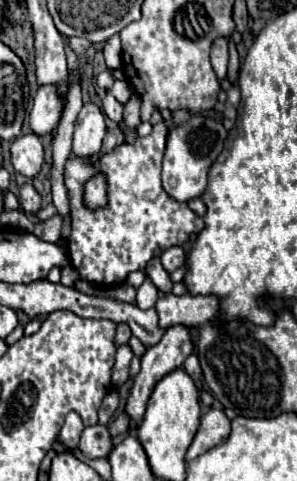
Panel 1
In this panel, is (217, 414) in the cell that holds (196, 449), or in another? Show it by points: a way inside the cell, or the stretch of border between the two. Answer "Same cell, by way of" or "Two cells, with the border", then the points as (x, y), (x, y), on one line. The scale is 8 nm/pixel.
Same cell, by way of (204, 432)

